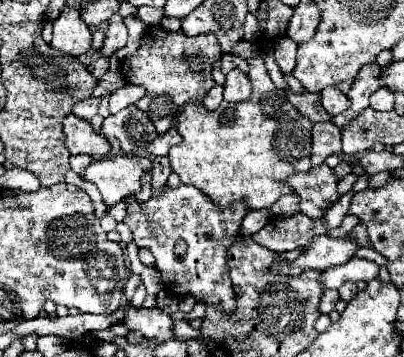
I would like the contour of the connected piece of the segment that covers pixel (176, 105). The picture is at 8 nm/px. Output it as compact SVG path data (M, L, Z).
M147 27L141 39L141 47L135 55L129 55L121 61L121 75L133 85L145 87L145 97L135 105L141 111L147 111L159 135L173 127L177 113L187 103L201 103L207 91L215 85L211 69L221 57L219 41L213 33L187 37L181 31L171 33L163 27Z

